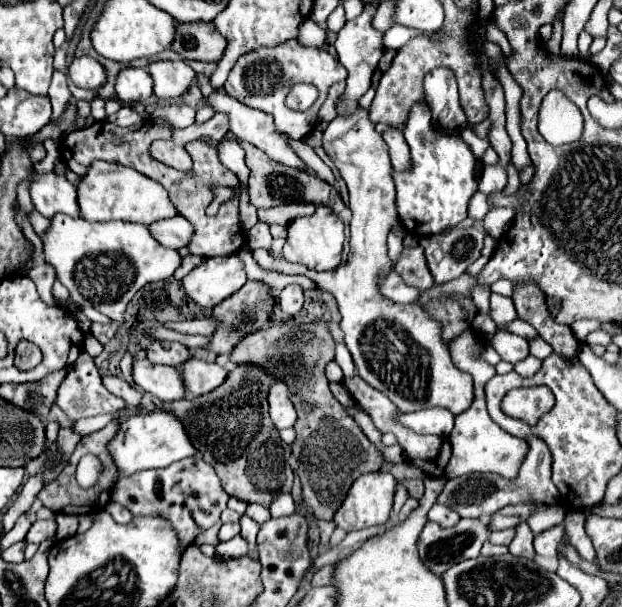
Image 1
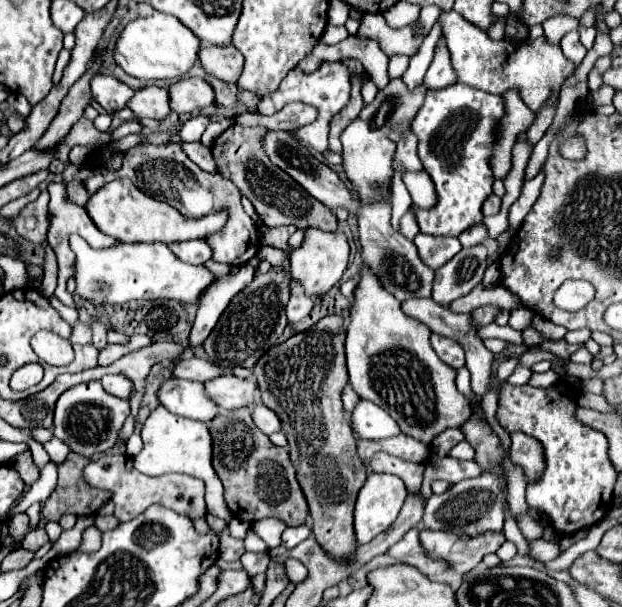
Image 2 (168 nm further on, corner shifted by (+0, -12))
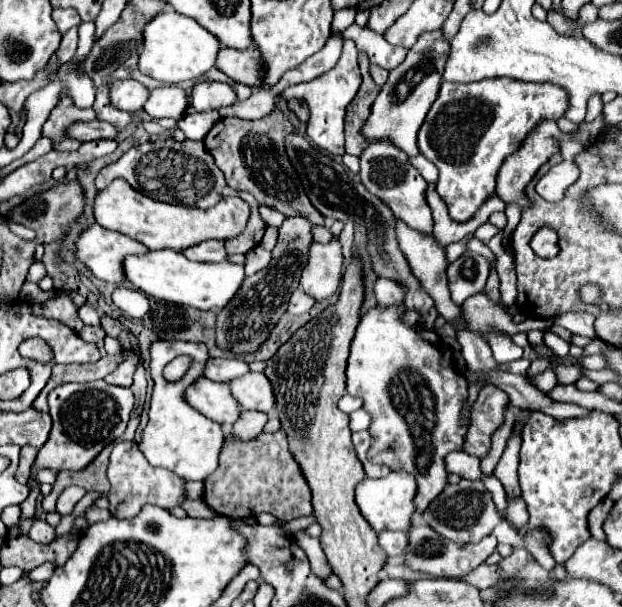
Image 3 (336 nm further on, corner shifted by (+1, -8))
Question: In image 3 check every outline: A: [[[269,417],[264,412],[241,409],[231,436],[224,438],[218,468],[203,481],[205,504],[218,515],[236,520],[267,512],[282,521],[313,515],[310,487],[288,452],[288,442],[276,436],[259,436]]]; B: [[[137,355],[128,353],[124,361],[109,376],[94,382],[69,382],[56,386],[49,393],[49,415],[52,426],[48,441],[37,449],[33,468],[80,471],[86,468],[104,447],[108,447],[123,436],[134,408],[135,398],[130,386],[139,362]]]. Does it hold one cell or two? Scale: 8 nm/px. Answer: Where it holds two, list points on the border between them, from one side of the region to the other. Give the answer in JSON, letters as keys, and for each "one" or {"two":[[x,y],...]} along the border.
{"A":{"two":[[231,436],[236,435],[245,440],[256,435],[258,436]]},"B":{"two":[[103,380],[114,385],[129,387]]}}

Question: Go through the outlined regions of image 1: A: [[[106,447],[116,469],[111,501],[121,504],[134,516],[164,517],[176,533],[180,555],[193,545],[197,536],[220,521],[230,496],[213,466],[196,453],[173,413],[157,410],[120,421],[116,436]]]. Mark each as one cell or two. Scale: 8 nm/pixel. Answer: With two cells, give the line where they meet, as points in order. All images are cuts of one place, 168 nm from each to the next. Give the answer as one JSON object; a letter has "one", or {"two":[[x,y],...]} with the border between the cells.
{"A":{"two":[[196,454],[173,461],[165,467],[136,471],[116,481]]}}

